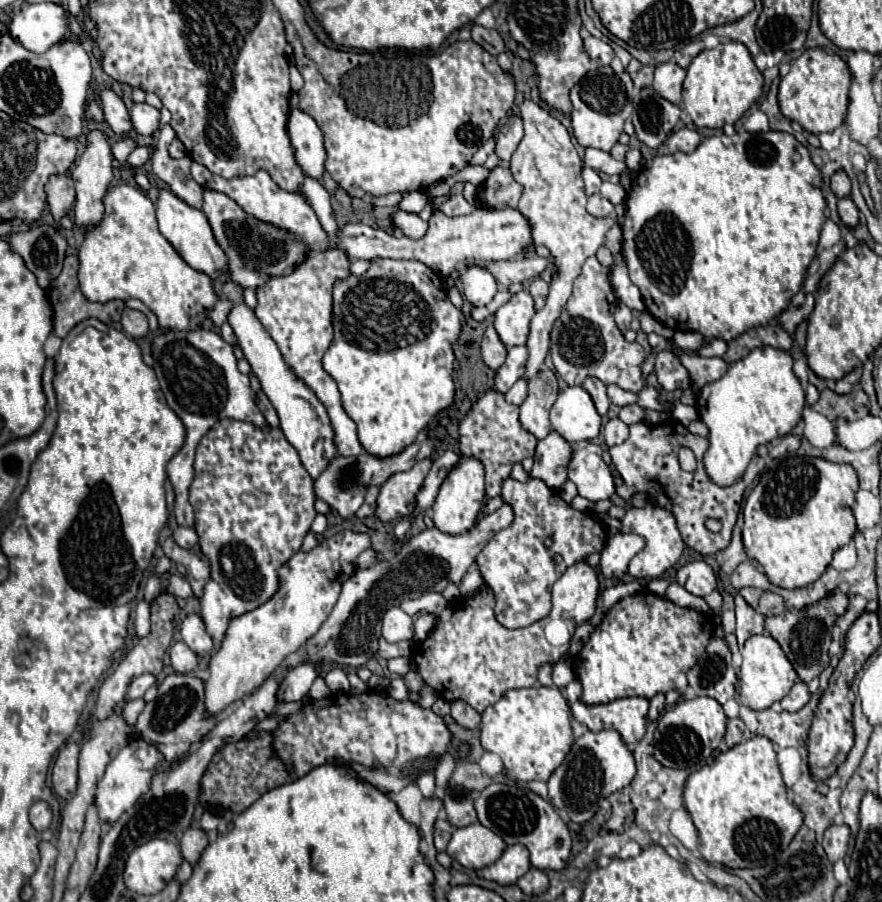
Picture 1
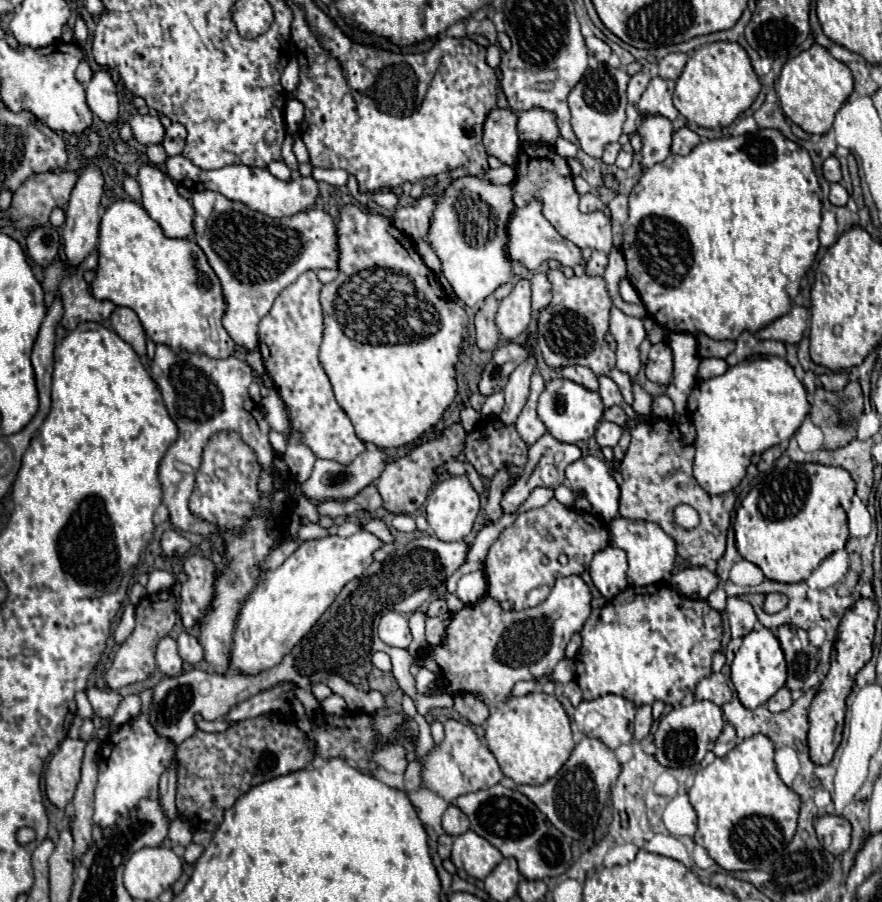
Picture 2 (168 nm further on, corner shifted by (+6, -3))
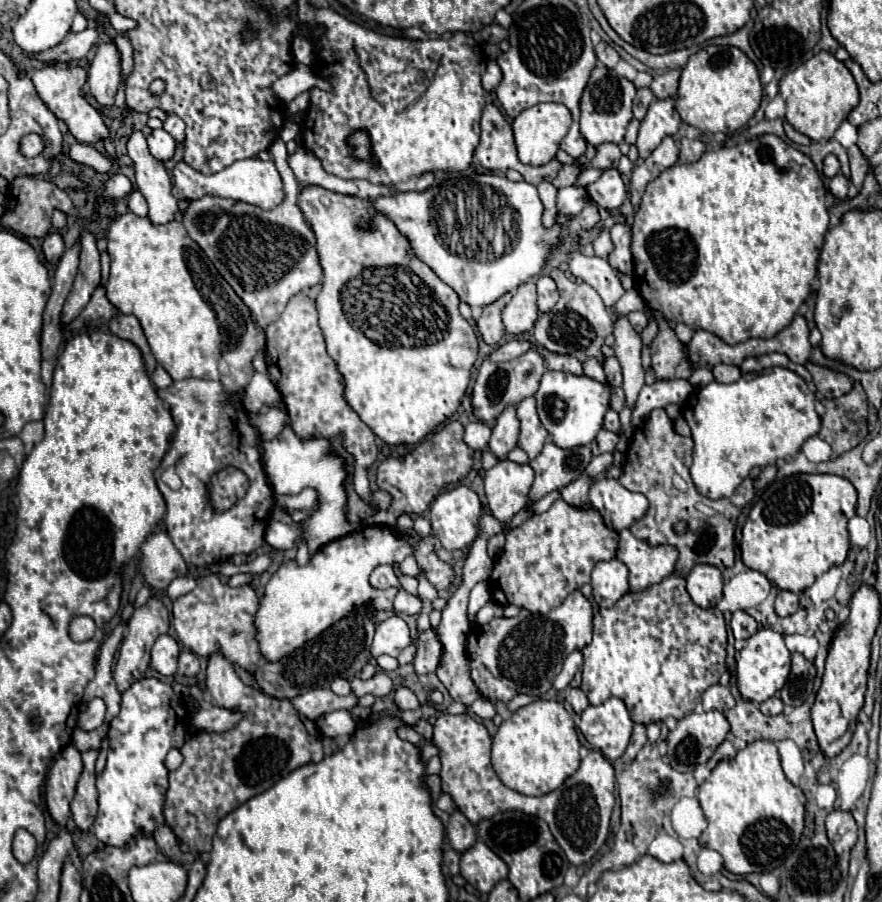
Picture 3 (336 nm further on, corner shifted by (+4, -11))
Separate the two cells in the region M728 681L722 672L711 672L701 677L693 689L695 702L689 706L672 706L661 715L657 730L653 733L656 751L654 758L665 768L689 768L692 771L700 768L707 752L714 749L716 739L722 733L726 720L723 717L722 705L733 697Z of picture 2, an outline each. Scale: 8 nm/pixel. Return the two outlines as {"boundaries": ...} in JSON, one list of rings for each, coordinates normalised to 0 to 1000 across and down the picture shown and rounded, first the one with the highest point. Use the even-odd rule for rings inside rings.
{"boundaries":[[[[806,745],[804,749],[797,749],[790,755],[786,771],[789,776],[806,776],[812,783],[819,784],[831,773],[825,761],[825,755],[819,745]]],[[[788,776],[781,783],[762,783],[749,793],[745,809],[740,813],[744,833],[741,840],[754,851],[781,851],[785,855],[794,851],[802,834],[810,830],[812,819],[819,813],[823,798],[817,783],[806,776]]]]}

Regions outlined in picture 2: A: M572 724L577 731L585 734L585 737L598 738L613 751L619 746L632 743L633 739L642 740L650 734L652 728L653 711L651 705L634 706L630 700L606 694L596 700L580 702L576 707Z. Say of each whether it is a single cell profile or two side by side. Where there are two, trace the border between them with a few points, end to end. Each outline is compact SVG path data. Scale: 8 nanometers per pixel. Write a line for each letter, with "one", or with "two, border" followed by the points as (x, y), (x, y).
A: two, border (637, 707), (632, 725), (634, 738)

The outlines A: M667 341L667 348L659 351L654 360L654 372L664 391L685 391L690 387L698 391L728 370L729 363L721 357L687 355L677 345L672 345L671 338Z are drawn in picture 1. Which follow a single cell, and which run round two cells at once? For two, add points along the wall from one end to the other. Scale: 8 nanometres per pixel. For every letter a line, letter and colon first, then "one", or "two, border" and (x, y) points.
A: two, border (667, 348), (675, 354), (685, 368), (692, 386)

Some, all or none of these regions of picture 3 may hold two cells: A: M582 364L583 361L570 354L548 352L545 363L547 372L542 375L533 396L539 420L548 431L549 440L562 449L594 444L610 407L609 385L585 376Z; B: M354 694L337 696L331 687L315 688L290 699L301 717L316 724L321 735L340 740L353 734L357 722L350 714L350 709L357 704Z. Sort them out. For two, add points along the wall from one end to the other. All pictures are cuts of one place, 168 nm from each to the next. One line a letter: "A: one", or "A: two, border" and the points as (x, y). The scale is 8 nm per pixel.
A: two, border (547, 370), (554, 369), (582, 374)
B: two, border (348, 710), (340, 708), (329, 711), (316, 723)

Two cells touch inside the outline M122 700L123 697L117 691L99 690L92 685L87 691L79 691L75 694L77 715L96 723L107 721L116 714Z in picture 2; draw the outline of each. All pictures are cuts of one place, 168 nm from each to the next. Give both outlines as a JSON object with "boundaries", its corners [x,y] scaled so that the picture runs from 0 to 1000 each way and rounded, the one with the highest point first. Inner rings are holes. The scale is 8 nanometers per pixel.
{"boundaries":[[[[105,759],[99,764],[98,769],[113,799],[121,799],[127,796],[139,776],[133,766],[112,765]]],[[[90,766],[85,769],[85,777],[87,782],[87,793],[95,798],[105,798],[109,802],[113,800],[112,794],[109,794],[104,782],[99,774],[98,766]]]]}

